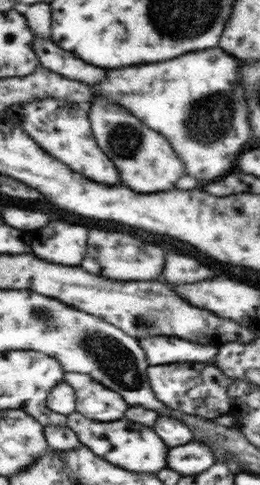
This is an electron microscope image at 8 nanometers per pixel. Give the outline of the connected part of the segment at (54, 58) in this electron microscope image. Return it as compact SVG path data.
M37 37L34 45L41 57L41 64L58 74L63 74L64 78L79 80L92 87L93 84L103 82L103 78L107 76L107 70L75 58L72 52L63 50L53 39Z

